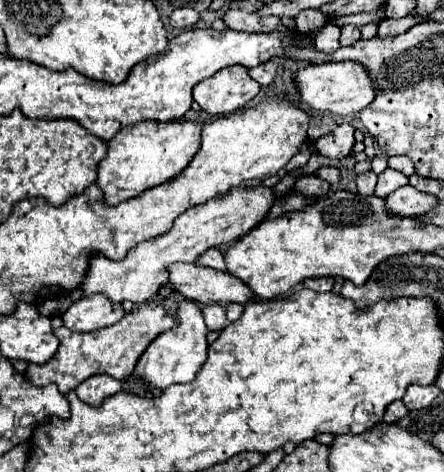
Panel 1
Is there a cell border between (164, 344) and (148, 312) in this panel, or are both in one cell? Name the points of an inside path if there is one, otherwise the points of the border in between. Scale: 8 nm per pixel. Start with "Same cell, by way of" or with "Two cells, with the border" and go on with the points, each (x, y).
Two cells, with the border (132, 375), (139, 357), (151, 344), (151, 341), (178, 325), (176, 317)

